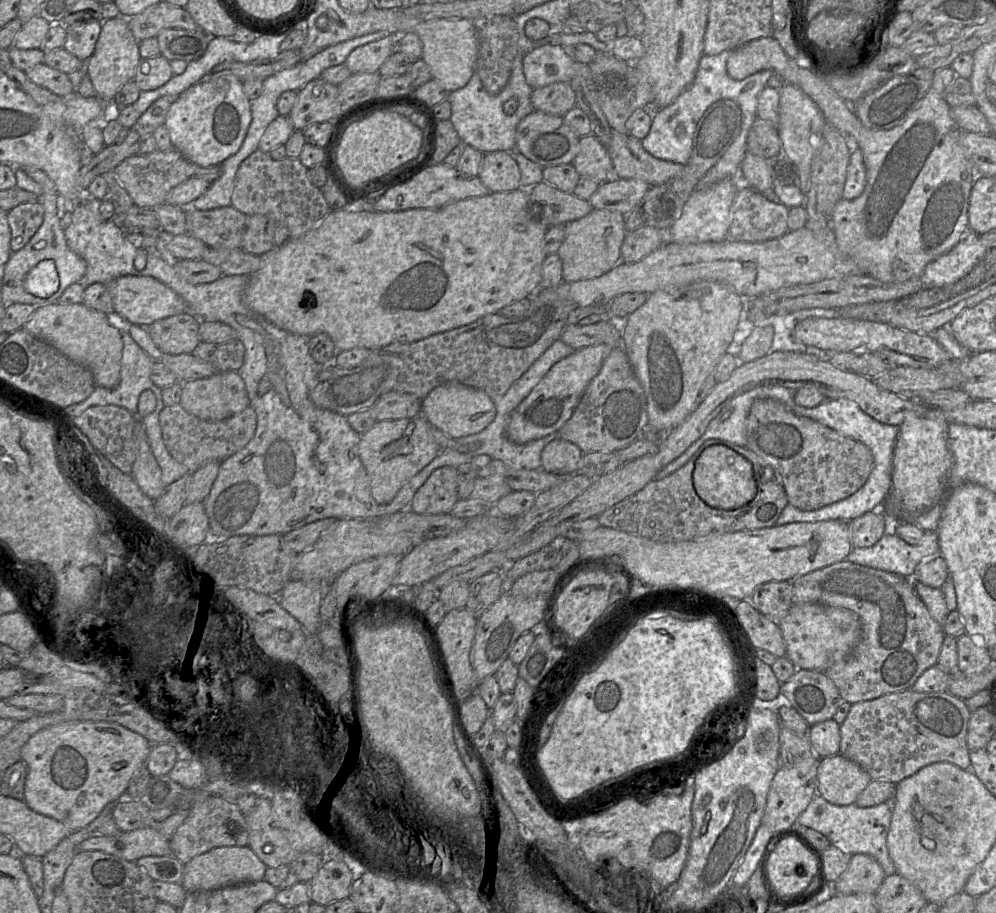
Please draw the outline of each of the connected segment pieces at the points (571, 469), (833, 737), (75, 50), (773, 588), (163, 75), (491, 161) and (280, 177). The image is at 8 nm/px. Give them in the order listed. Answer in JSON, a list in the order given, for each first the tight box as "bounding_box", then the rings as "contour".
[{"bounding_box":[541,437,583,476],"contour":[[[558,437],[543,448],[541,468],[559,476],[570,476],[578,473],[583,456],[576,444]]]},{"bounding_box":[808,719,840,758],"contour":[[[833,719],[812,725],[808,739],[818,758],[834,756],[840,752],[840,725]]]},{"bounding_box":[62,20,101,63],"contour":[[[101,20],[75,22],[66,27],[67,34],[62,48],[86,63],[95,50],[101,29]]]},{"bounding_box":[751,581,793,624],"contour":[[[792,581],[764,583],[754,590],[751,598],[754,608],[778,624],[793,605]]]},{"bounding_box":[133,54,173,91],"contour":[[[160,54],[156,57],[141,58],[133,80],[141,91],[149,91],[164,85],[173,75],[170,61]]]},{"bounding_box":[478,150,521,192],"contour":[[[500,150],[485,153],[478,177],[490,192],[520,188],[521,173],[514,151]]]},{"bounding_box":[231,149,330,238],"contour":[[[257,149],[244,159],[235,175],[231,205],[245,216],[263,214],[273,217],[289,230],[290,238],[299,238],[321,222],[330,212],[320,188],[314,186],[299,158],[273,160]]]}]

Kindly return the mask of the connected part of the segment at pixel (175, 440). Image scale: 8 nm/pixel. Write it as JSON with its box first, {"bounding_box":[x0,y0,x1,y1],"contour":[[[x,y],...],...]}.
{"bounding_box":[159,404,257,472],"contour":[[[176,404],[164,406],[159,415],[159,422],[169,454],[189,472],[194,472],[209,462],[222,462],[244,448],[255,434],[257,415],[249,405],[243,411],[221,421],[205,421],[189,414],[180,404]]]}

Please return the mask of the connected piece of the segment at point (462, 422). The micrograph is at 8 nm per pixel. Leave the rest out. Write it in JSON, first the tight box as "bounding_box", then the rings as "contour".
{"bounding_box":[421,382,495,439],"contour":[[[458,382],[440,384],[422,399],[421,404],[421,416],[432,428],[439,429],[454,439],[482,431],[493,421],[495,415],[495,403],[487,393]]]}

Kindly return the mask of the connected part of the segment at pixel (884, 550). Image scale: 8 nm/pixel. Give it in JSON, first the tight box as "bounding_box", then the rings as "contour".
{"bounding_box":[846,526,940,578],"contour":[[[890,526],[873,546],[853,547],[846,559],[856,564],[912,578],[922,561],[936,555],[940,555],[936,531],[924,531],[920,542],[910,545],[895,535]]]}

